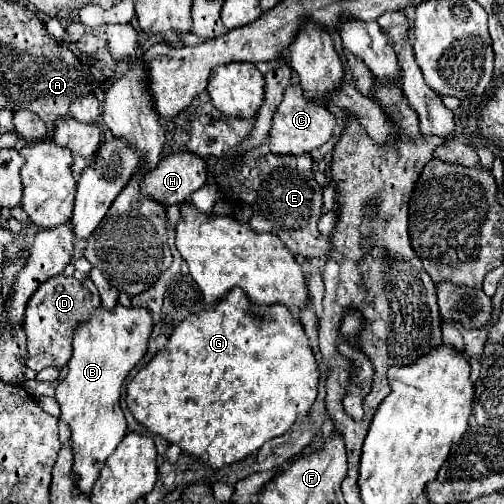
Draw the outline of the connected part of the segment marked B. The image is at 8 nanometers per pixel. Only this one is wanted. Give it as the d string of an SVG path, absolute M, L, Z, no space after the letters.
M117 304L115 310L105 310L99 306L89 320L79 322L75 328L73 356L67 364L69 372L61 382L57 382L55 398L61 404L61 418L71 426L75 458L73 470L79 476L77 488L81 494L91 494L101 466L107 462L127 432L127 422L119 406L121 386L127 374L145 356L151 330L153 318L147 308L125 308L121 304Z

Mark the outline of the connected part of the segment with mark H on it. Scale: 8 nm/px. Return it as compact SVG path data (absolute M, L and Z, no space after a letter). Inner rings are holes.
M177 152L161 160L141 180L143 196L165 206L185 202L207 182L207 164L193 152Z

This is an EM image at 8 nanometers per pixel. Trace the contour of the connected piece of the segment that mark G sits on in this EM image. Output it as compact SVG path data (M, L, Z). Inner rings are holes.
M233 288L225 298L221 298L215 308L211 310L203 310L203 312L197 312L197 314L191 314L187 316L175 330L173 334L169 336L169 342L165 348L161 348L153 360L149 364L145 364L135 376L133 380L127 384L127 406L129 410L133 412L135 420L143 426L147 426L151 432L163 436L167 442L171 444L177 444L183 452L187 454L193 454L197 458L201 458L207 466L211 468L221 468L221 466L227 466L227 464L233 464L233 462L239 462L243 458L247 458L249 454L257 452L267 440L275 438L275 436L281 436L285 434L299 416L307 416L313 402L315 402L315 396L317 396L317 384L319 384L319 364L315 360L315 354L309 346L309 338L303 330L303 324L291 314L291 310L283 304L271 304L271 306L261 306L261 304L255 304L247 298L247 294L239 288Z

